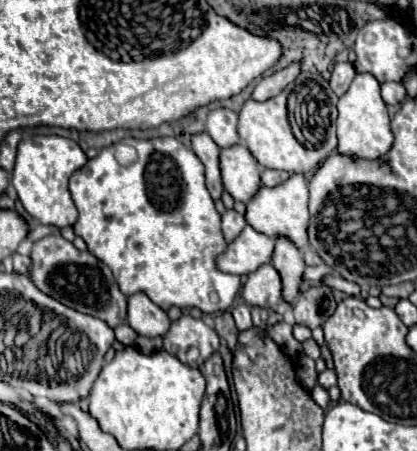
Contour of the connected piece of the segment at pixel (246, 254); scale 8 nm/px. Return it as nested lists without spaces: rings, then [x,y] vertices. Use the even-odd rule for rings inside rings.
[[[245,226],[243,232],[231,240],[217,256],[217,268],[227,274],[249,274],[255,272],[261,264],[269,262],[269,256],[273,254],[273,238],[257,232],[251,226]]]

